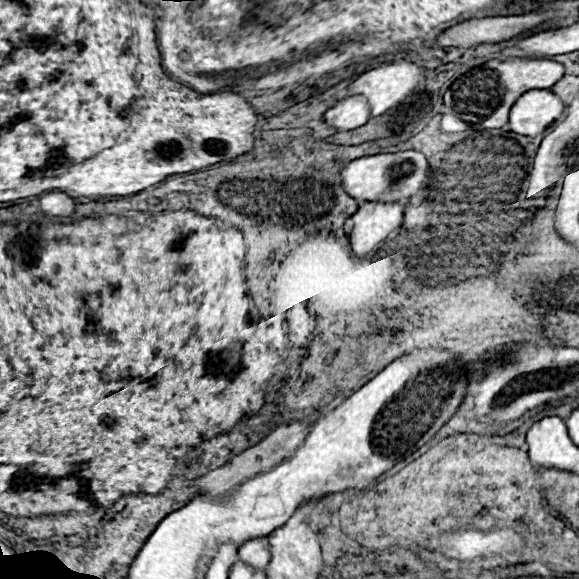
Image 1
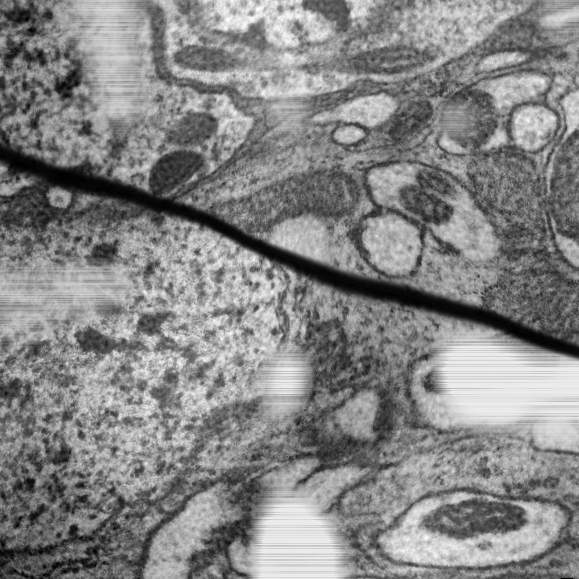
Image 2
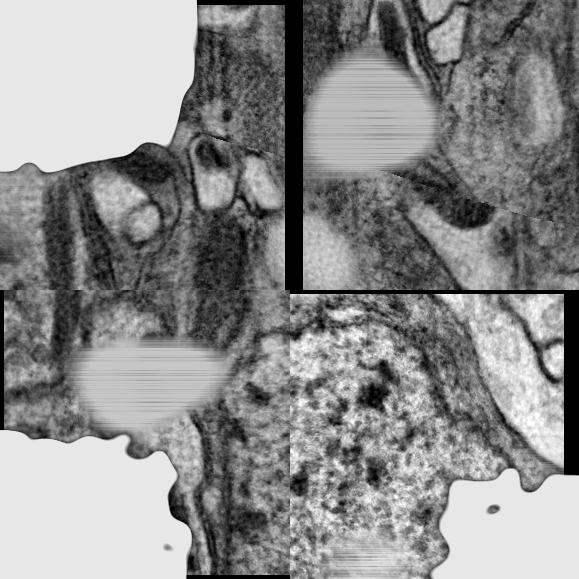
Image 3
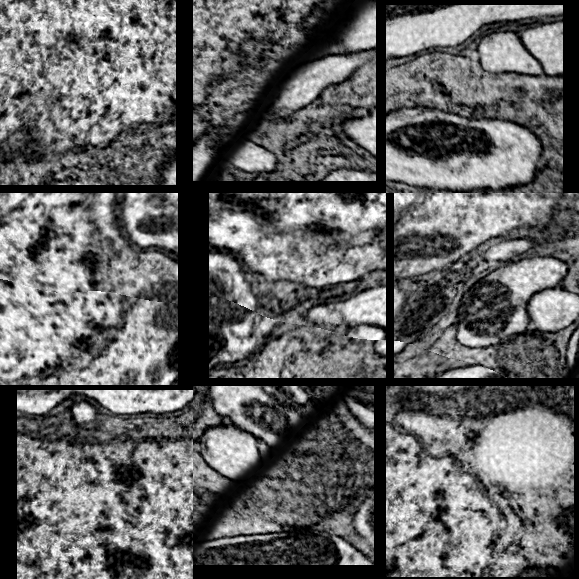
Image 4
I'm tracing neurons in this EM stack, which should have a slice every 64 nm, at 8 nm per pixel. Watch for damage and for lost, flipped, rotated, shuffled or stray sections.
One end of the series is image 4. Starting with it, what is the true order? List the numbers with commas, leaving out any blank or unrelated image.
4, 2, 3, 1

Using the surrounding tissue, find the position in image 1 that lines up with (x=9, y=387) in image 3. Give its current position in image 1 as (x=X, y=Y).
(x=158, y=25)

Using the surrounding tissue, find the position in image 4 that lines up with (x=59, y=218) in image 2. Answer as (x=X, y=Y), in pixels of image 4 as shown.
(x=93, y=438)

